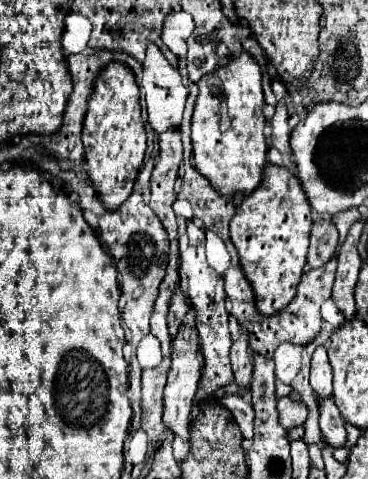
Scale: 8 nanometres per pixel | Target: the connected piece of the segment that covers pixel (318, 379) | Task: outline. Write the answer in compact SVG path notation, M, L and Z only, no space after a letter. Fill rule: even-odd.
M318 346L312 356L312 372L310 372L310 386L318 398L332 398L332 368L328 364L326 348Z

